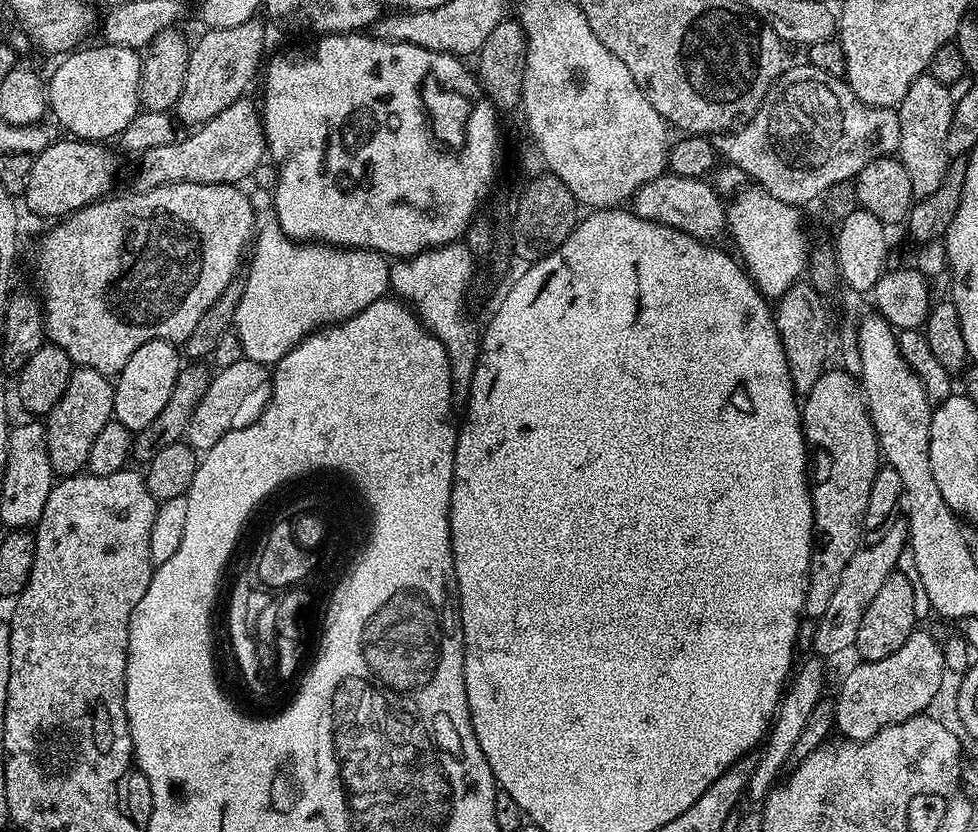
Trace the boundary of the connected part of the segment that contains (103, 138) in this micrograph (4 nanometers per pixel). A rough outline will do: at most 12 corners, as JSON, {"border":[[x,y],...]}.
{"border":[[141,53],[65,55],[46,84],[65,133],[108,142],[141,107]]}

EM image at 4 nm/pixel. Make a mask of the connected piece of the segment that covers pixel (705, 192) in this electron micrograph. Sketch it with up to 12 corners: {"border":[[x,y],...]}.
{"border":[[663,174],[630,208],[701,242],[726,232],[707,179]]}

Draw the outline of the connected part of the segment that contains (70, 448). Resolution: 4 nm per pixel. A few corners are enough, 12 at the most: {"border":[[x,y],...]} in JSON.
{"border":[[77,367],[46,417],[57,477],[88,463],[114,418],[114,384]]}

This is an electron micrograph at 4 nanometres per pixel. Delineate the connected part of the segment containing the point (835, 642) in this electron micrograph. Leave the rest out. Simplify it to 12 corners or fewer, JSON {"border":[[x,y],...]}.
{"border":[[897,518],[850,558],[818,617],[812,648],[830,658],[855,645],[862,614],[909,547]]}

